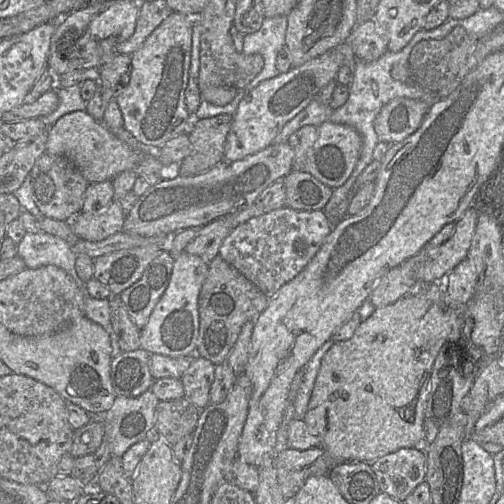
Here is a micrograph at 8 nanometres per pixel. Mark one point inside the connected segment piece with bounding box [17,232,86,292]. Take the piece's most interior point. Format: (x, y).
(39, 249)

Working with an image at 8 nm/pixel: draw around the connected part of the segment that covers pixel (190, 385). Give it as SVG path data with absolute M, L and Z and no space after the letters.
M194 356L190 366L180 378L184 387L184 398L201 410L211 404L210 389L214 373L215 365L211 361Z

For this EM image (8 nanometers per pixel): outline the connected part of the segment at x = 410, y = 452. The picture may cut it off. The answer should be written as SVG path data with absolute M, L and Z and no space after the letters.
M405 447L382 456L371 463L380 492L399 501L406 497L425 480L426 450Z

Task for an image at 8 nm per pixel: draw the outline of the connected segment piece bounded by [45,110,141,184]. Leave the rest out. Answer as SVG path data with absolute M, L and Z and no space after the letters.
M75 111L62 116L48 128L46 154L68 159L89 184L108 181L123 171L135 170L141 155L118 139L102 122L96 121L84 111Z

